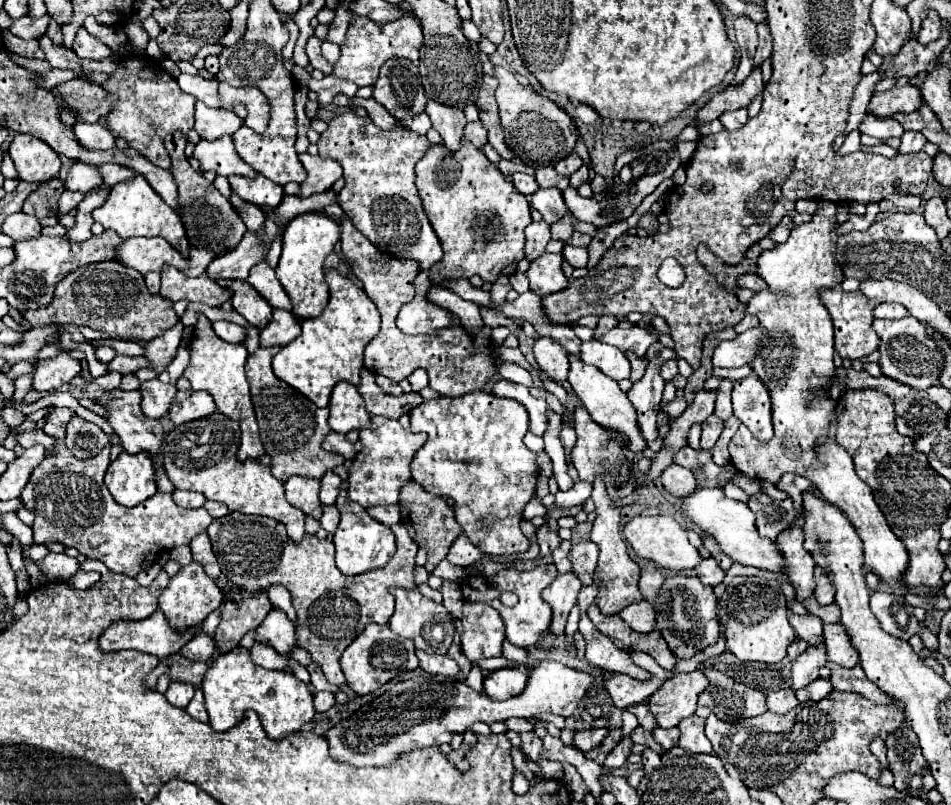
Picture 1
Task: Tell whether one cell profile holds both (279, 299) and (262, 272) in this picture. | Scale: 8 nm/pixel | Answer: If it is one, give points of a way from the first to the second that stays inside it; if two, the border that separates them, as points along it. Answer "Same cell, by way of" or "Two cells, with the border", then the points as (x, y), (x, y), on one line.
Same cell, by way of (269, 286)

